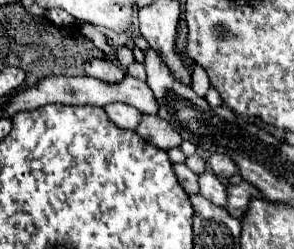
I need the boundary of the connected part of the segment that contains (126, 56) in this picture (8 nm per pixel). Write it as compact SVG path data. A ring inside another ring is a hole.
M127 46L119 48L115 56L117 56L117 62L119 62L119 66L121 66L121 68L125 68L125 70L127 70L127 68L129 68L129 66L135 62L135 58L133 58L133 52L131 52L131 48L127 48Z

